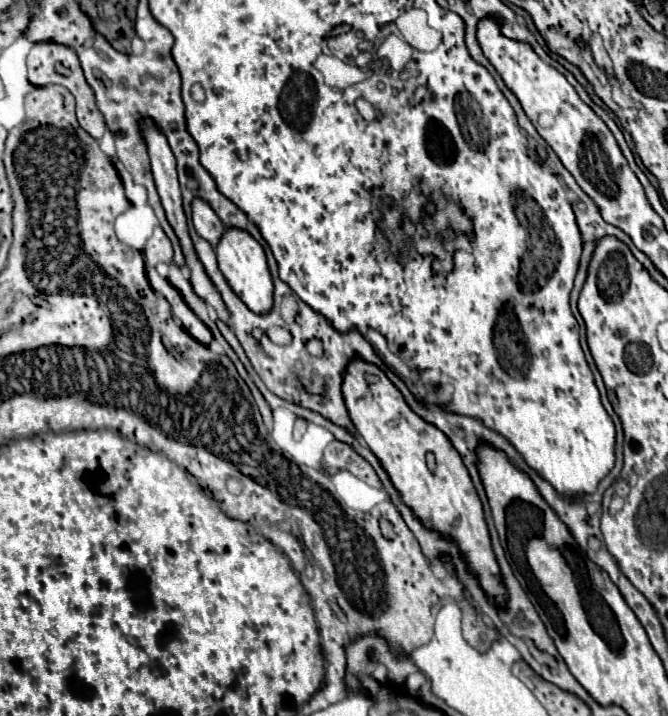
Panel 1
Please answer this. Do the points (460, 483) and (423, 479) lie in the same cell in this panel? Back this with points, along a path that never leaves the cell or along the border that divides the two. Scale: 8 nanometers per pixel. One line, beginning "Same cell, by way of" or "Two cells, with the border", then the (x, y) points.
Same cell, by way of (444, 487)

